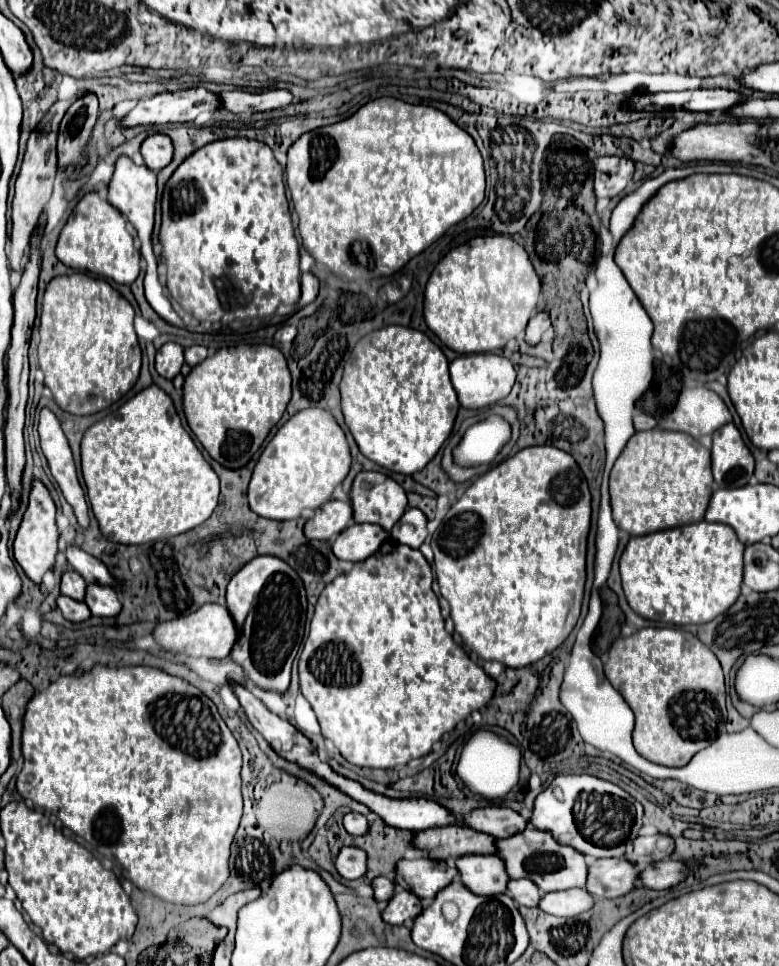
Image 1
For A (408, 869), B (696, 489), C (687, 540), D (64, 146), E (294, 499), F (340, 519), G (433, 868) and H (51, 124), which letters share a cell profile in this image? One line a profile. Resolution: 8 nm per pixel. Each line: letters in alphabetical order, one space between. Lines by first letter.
A G
B
C
D
E
F
H

